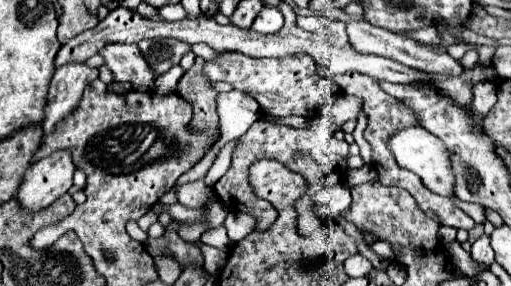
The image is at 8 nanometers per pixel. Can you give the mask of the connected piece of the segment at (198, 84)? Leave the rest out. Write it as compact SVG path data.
M196 58L196 64L184 72L178 82L178 94L186 98L194 108L194 128L218 128L218 114L216 114L216 92L210 88L206 76L202 76L202 58Z

